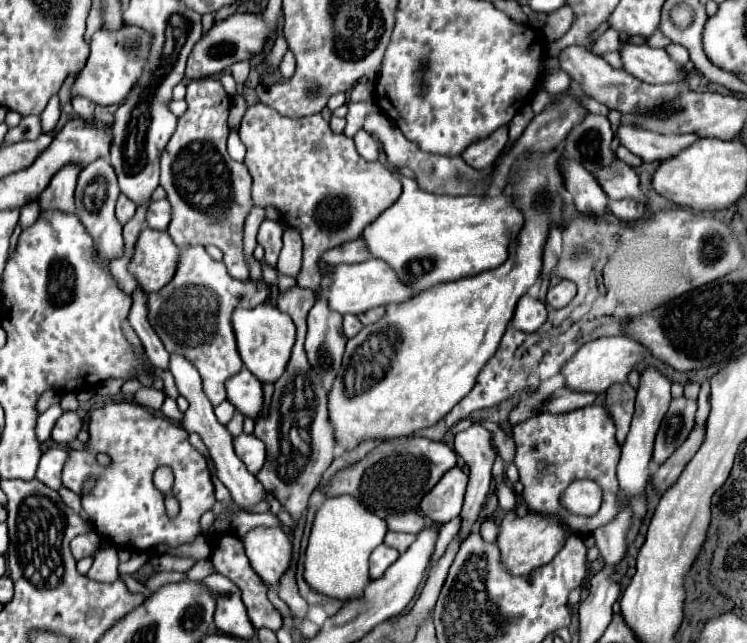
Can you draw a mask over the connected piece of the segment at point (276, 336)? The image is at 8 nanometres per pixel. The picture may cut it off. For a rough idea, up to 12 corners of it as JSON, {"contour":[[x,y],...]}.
{"contour":[[272,304],[232,314],[244,366],[262,384],[288,366],[296,326]]}

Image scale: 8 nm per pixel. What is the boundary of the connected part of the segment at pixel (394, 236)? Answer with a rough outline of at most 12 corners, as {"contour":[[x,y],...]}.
{"contour":[[436,196],[364,228],[414,294],[496,268],[522,228],[508,196]]}

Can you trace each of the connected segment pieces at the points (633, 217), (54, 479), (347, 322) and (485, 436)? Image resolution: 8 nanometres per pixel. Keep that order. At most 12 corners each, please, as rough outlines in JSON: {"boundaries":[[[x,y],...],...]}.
{"boundaries":[[[616,200],[608,208],[622,222],[644,218],[644,206]],[[62,446],[46,450],[36,478],[52,490],[62,486],[60,472],[68,458]],[[354,314],[344,316],[346,338],[356,336],[362,328]],[[472,424],[454,440],[470,466],[460,534],[466,538],[486,502],[496,448]]]}

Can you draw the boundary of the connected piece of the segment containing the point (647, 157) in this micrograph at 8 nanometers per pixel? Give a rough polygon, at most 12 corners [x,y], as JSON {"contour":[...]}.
{"contour":[[622,126],[622,146],[644,162],[672,158],[694,134],[664,136]]}

